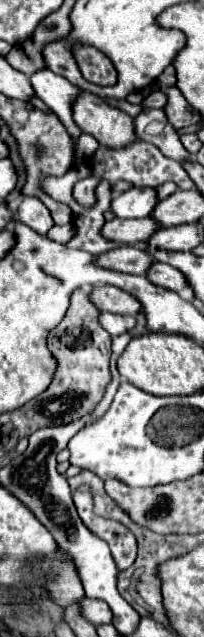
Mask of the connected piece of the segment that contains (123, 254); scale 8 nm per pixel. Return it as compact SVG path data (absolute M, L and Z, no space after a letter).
M119 246L95 256L93 264L97 264L99 268L125 272L125 274L145 274L145 268L151 264L151 258L147 252L139 248Z

